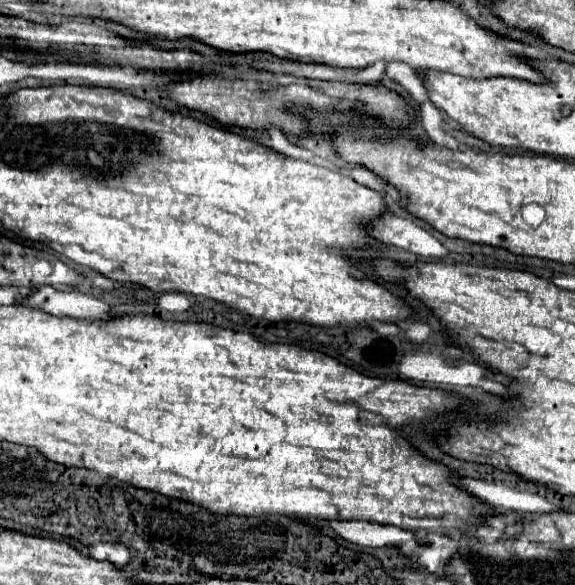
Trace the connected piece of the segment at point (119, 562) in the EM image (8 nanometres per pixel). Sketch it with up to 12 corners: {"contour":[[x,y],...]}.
{"contour":[[100,542],[90,546],[94,560],[108,560],[124,568],[130,560],[122,542]]}

